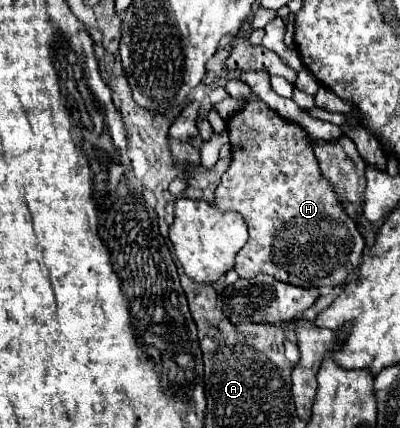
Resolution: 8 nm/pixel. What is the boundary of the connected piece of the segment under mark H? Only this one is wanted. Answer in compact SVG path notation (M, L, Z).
M251 94L245 104L241 106L239 112L235 112L233 116L229 116L227 120L227 132L229 132L229 140L231 140L231 166L229 170L221 176L221 182L215 190L215 206L219 210L233 210L237 214L243 216L247 228L249 228L249 240L247 244L239 250L237 254L237 262L235 262L235 272L239 274L239 278L255 278L259 274L269 274L281 282L287 282L287 284L293 284L293 286L305 286L305 288L323 288L323 286L339 286L343 284L349 274L359 266L361 258L363 258L363 250L365 250L365 238L363 234L359 232L357 224L343 212L341 206L337 206L335 202L335 194L331 190L331 184L321 176L321 170L319 170L319 162L313 154L313 142L307 140L307 132L301 128L301 126L295 126L293 122L281 118L273 108L269 108L263 100L259 100L255 94Z

